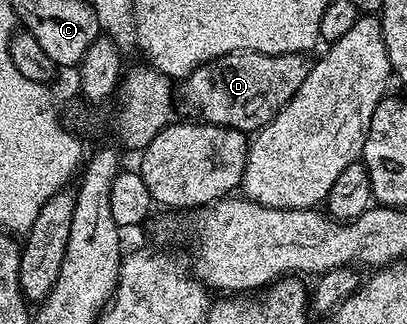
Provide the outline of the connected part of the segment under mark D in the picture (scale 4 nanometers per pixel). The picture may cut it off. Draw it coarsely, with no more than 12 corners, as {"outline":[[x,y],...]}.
{"outline":[[230,52],[187,73],[181,104],[254,134],[301,90],[302,52]]}

